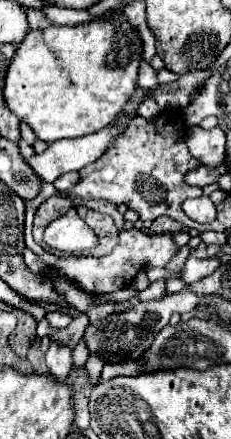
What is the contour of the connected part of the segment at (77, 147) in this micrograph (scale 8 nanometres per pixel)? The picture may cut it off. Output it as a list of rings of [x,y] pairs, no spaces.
[[[140,87],[140,89],[136,91],[136,95],[128,101],[124,113],[116,119],[116,123],[104,127],[102,131],[92,133],[90,137],[82,137],[82,139],[64,139],[64,141],[54,141],[54,143],[52,143],[52,145],[42,153],[42,155],[34,155],[34,157],[24,159],[24,161],[26,161],[26,163],[32,167],[32,171],[34,171],[42,181],[46,181],[46,183],[54,183],[60,175],[64,175],[64,173],[68,173],[68,171],[80,171],[84,165],[96,161],[96,159],[104,153],[104,149],[110,145],[110,141],[118,135],[118,131],[122,131],[122,129],[128,125],[128,117],[136,115],[136,107],[138,107],[138,103],[142,101],[142,95],[144,95],[144,93],[146,93],[146,89]]]

